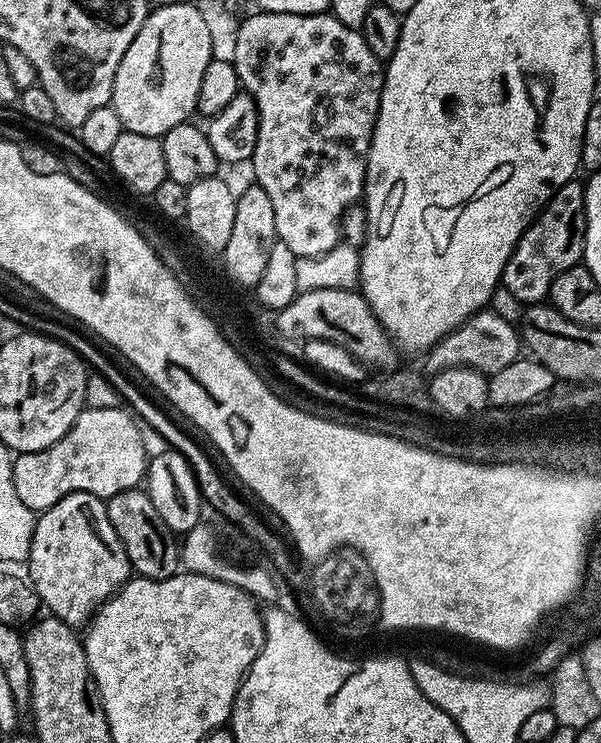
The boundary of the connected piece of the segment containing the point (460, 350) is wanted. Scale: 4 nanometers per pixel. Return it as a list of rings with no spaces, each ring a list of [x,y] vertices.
[[[491,310],[474,312],[467,318],[469,320],[465,324],[457,323],[452,331],[445,334],[423,357],[423,371],[429,377],[451,368],[472,368],[475,372],[491,374],[510,366],[510,362],[521,359],[522,341],[515,323]]]

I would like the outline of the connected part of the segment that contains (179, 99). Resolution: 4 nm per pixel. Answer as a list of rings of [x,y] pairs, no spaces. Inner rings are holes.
[[[195,3],[153,7],[146,22],[142,22],[142,30],[138,30],[134,42],[130,42],[130,50],[122,54],[122,62],[118,62],[118,74],[114,74],[110,107],[118,114],[124,131],[163,138],[170,130],[174,130],[174,126],[185,123],[191,117],[188,115],[196,112],[198,90],[202,90],[202,78],[212,60],[209,29]]]

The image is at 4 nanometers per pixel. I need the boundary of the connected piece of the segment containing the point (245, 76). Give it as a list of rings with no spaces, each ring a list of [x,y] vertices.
[[[259,10],[253,11],[253,13],[253,16],[246,17],[247,15],[245,15],[239,21],[232,65],[236,67],[241,89],[254,98],[258,110],[258,142],[254,142],[254,154],[251,159],[256,175],[256,184],[266,192],[271,205],[274,206],[274,226],[277,240],[286,242],[286,246],[290,246],[290,250],[294,250],[294,254],[298,258],[321,256],[330,251],[335,244],[341,243],[339,222],[344,212],[355,205],[364,195],[368,151],[380,109],[385,65],[370,51],[370,46],[366,46],[363,31],[338,22],[338,18],[331,14],[319,12],[313,16],[303,16],[302,14]]]

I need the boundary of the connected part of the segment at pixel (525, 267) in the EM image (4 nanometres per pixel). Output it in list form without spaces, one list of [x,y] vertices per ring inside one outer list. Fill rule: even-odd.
[[[573,178],[544,205],[531,226],[514,246],[504,267],[503,286],[520,300],[521,305],[538,304],[549,299],[548,291],[562,270],[570,270],[584,258],[584,184]]]

